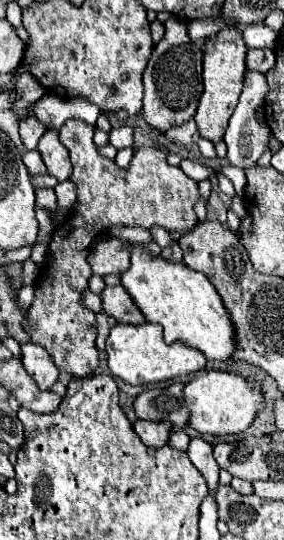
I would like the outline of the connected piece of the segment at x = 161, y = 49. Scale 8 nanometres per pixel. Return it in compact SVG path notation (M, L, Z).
M171 16L165 22L165 36L153 48L151 60L143 74L145 96L143 96L143 112L145 120L151 128L159 132L167 132L173 126L185 124L197 110L199 96L203 92L203 66L201 66L201 48L197 48L187 36L187 24Z

